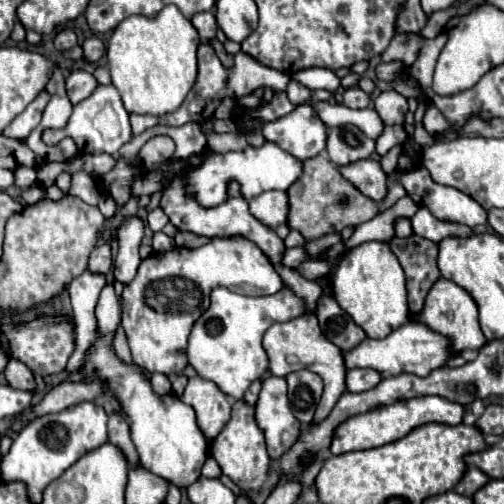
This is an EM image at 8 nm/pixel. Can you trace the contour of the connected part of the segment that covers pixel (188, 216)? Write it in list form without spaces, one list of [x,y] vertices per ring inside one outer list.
[[[182,172],[182,176],[176,176],[168,188],[162,194],[160,200],[160,208],[166,212],[166,216],[170,218],[170,222],[174,222],[174,226],[178,230],[188,230],[200,236],[208,236],[208,238],[216,238],[216,236],[244,236],[248,240],[252,240],[274,264],[278,264],[282,260],[282,254],[286,250],[284,242],[276,236],[276,232],[268,226],[264,226],[258,218],[254,218],[248,210],[248,200],[242,196],[240,192],[240,184],[238,182],[230,182],[228,184],[228,198],[214,206],[214,208],[202,208],[202,204],[198,204],[198,200],[194,200],[192,196],[186,196],[186,180],[184,180],[186,172]]]

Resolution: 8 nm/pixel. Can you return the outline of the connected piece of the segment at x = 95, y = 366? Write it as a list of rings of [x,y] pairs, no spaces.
[[[108,284],[100,300],[96,304],[96,332],[98,338],[86,352],[86,360],[82,368],[76,372],[70,372],[66,380],[70,382],[90,382],[90,380],[100,380],[106,390],[114,394],[114,398],[120,404],[122,414],[126,420],[130,420],[130,438],[140,454],[140,464],[156,474],[166,478],[178,488],[188,488],[194,480],[198,480],[200,470],[204,460],[208,458],[208,440],[200,432],[196,424],[194,410],[184,404],[178,396],[174,394],[156,394],[152,390],[150,380],[146,378],[146,372],[138,364],[124,364],[114,350],[114,334],[120,322],[120,300],[114,292],[114,286]]]

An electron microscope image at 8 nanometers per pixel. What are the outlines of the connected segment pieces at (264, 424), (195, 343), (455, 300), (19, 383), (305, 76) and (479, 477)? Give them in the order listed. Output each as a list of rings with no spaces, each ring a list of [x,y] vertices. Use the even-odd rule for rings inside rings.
[[[268,376],[262,380],[262,390],[256,402],[256,422],[264,432],[272,460],[280,460],[298,440],[300,422],[290,410],[284,378]]]
[[[282,286],[270,296],[242,296],[228,288],[210,292],[210,308],[194,322],[188,338],[188,362],[206,380],[212,380],[228,396],[240,400],[248,386],[268,370],[268,356],[262,348],[262,336],[274,322],[286,322],[306,314],[304,300]]]
[[[438,278],[436,284],[430,288],[428,296],[426,296],[426,302],[424,302],[424,308],[418,316],[412,316],[414,320],[426,324],[428,328],[432,328],[434,332],[442,334],[442,336],[448,336],[450,342],[452,342],[452,350],[454,352],[464,352],[464,350],[478,350],[486,344],[486,338],[478,326],[478,308],[476,308],[476,302],[472,300],[472,296],[460,288],[458,284],[454,284],[452,280],[446,280],[446,278]],[[444,312],[452,312],[452,320],[448,320],[444,316]]]
[[[12,358],[12,360],[8,362],[8,366],[6,366],[4,374],[6,374],[6,380],[8,380],[8,384],[10,384],[12,388],[34,392],[34,388],[36,388],[34,374],[32,374],[32,372],[30,372],[30,368],[28,368],[28,366],[24,366],[22,362],[18,362],[18,360],[14,360],[14,358]]]
[[[306,68],[300,70],[292,76],[294,80],[298,80],[300,84],[304,84],[310,90],[328,90],[328,92],[336,92],[340,86],[340,78],[328,70],[328,68]]]
[[[466,468],[460,482],[454,486],[454,492],[462,496],[474,496],[474,492],[482,488],[486,482],[488,482],[488,476],[484,472],[480,472],[478,468]]]

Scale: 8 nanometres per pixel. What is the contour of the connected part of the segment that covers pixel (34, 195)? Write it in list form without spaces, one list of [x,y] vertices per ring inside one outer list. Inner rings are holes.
[[[32,186],[32,188],[28,188],[28,190],[22,192],[22,200],[20,200],[20,202],[22,202],[24,206],[30,206],[30,204],[36,204],[42,196],[44,196],[42,188],[40,188],[40,186]]]

